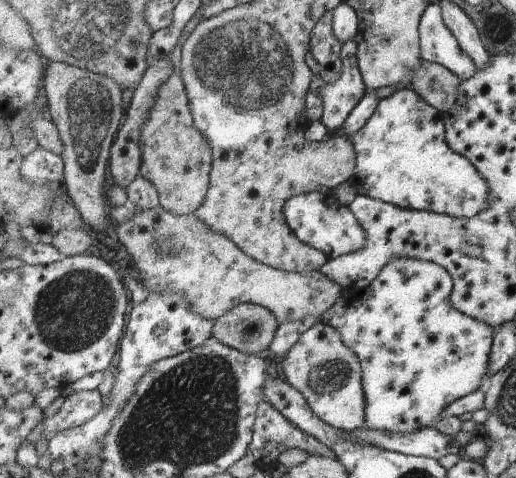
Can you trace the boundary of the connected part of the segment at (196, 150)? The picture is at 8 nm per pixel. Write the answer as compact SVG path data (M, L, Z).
M181 74L171 75L158 90L154 107L150 110L149 120L145 122L140 136L140 146L143 159L140 174L157 187L160 192L161 208L173 212L174 215L193 215L205 202L211 188L210 175L212 174L214 154L212 146L194 123L188 90Z

